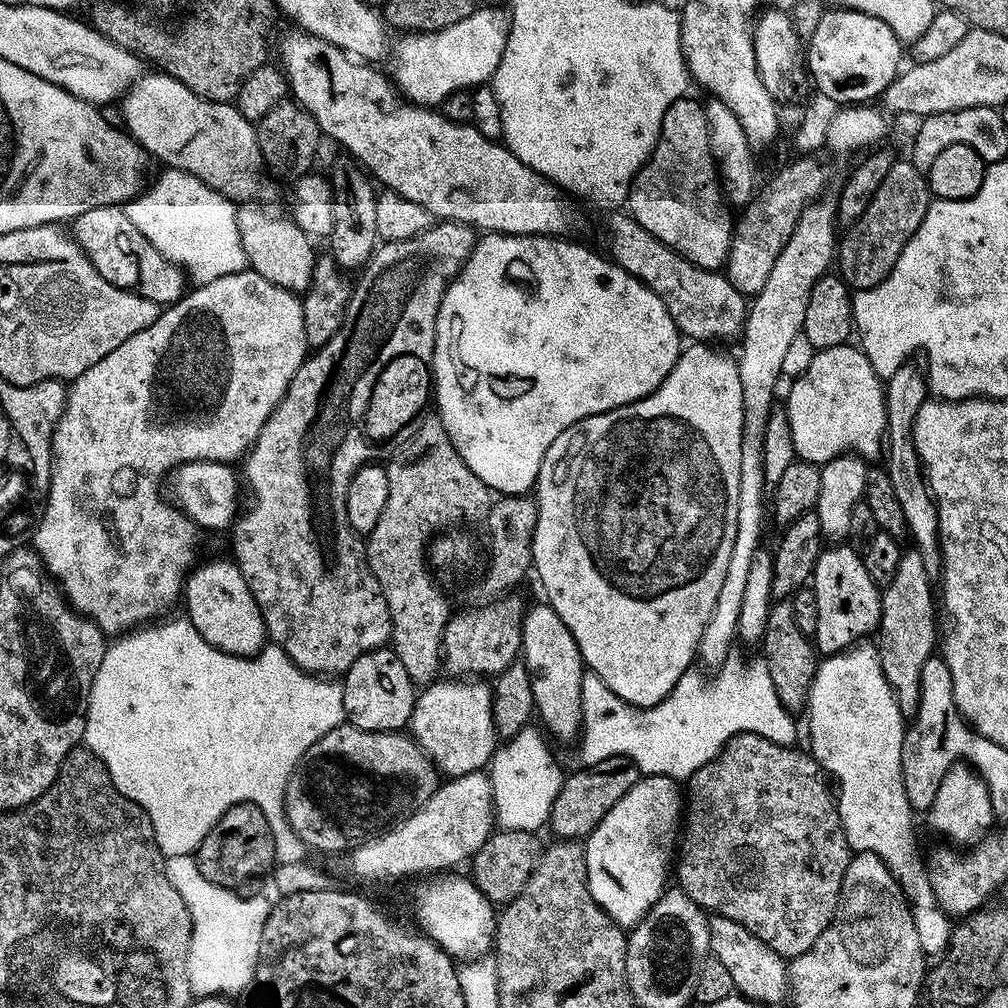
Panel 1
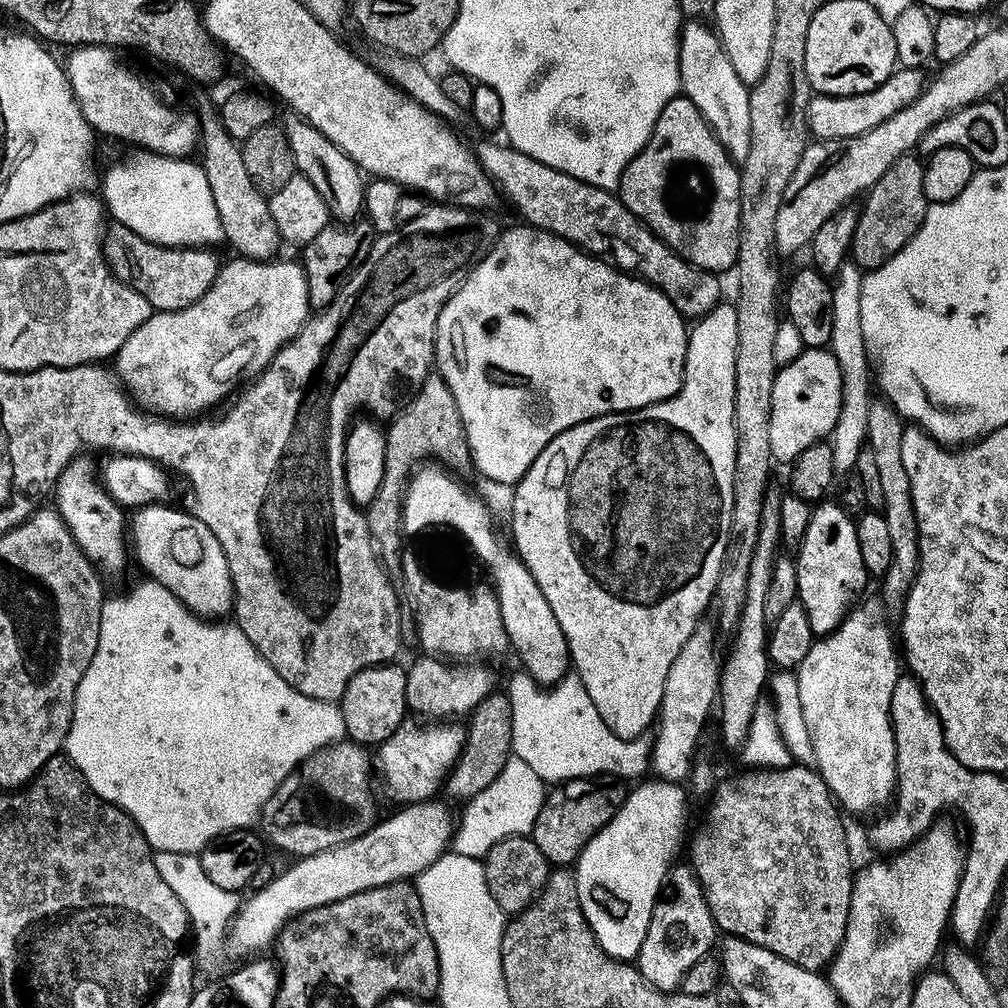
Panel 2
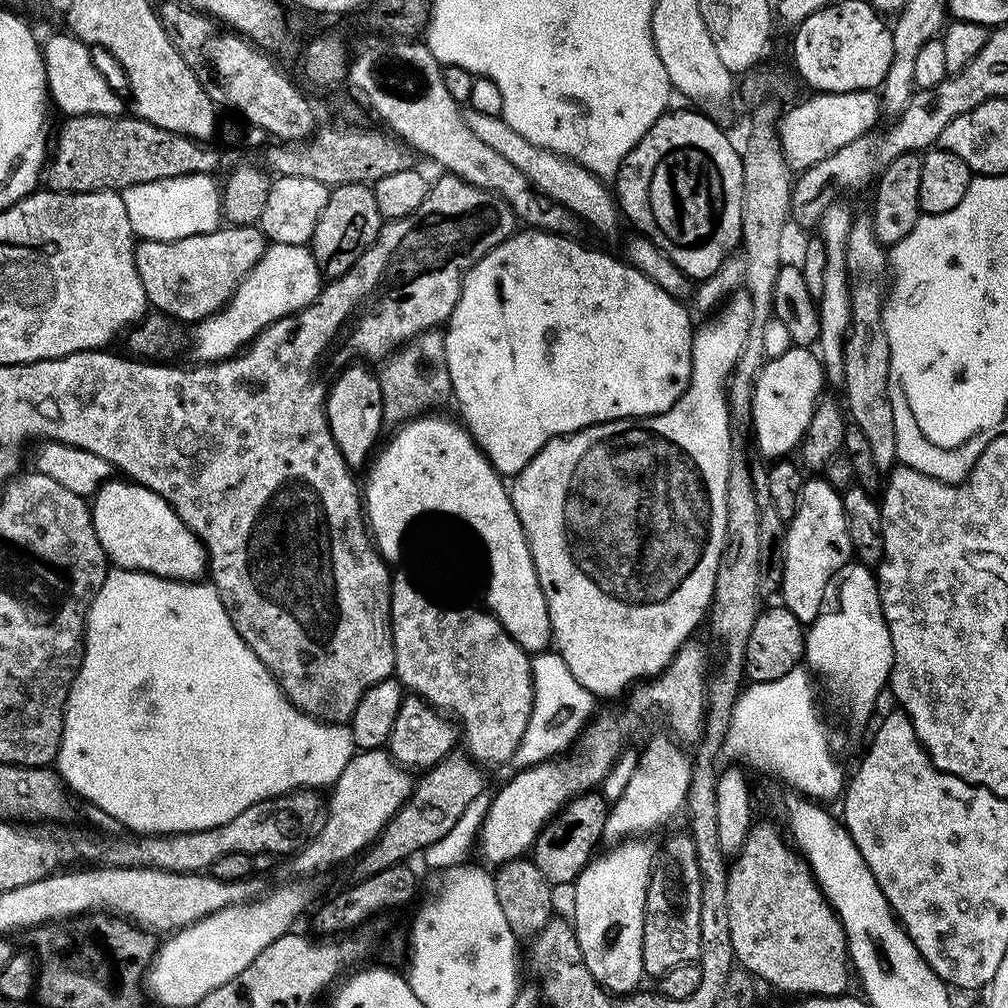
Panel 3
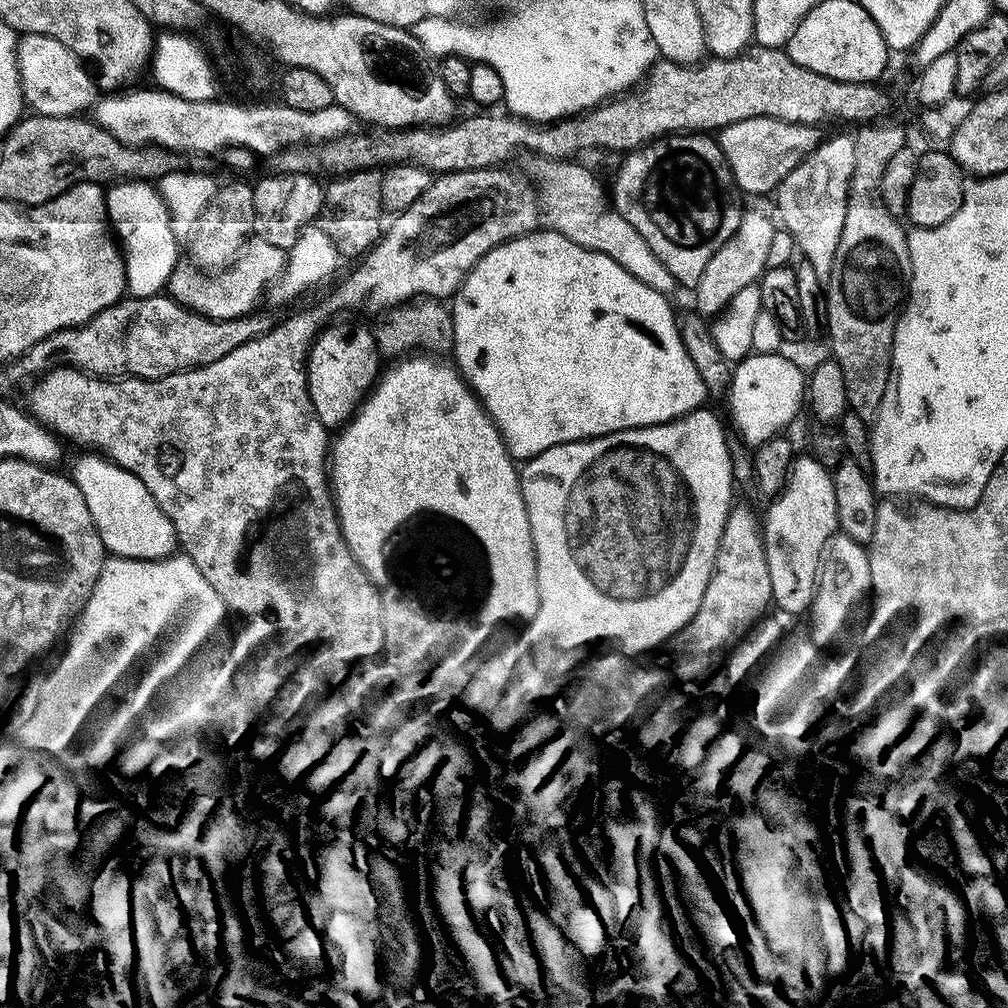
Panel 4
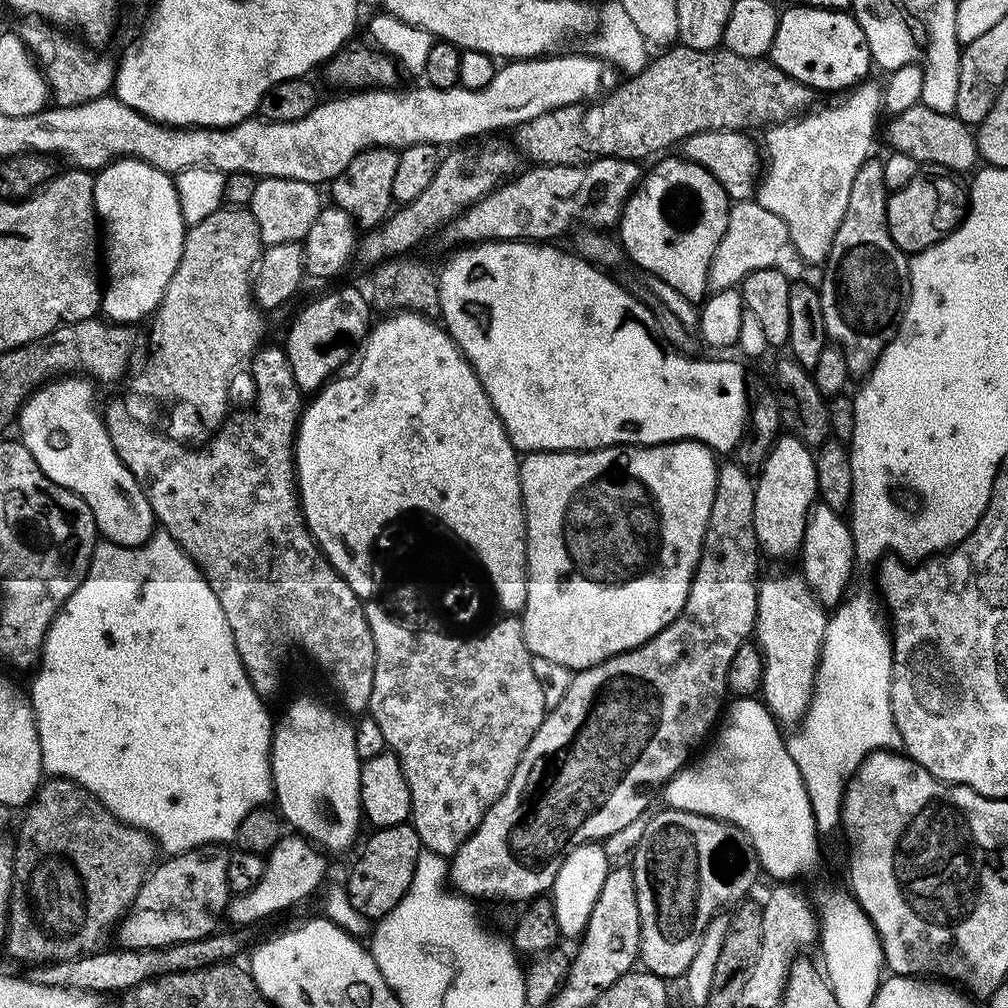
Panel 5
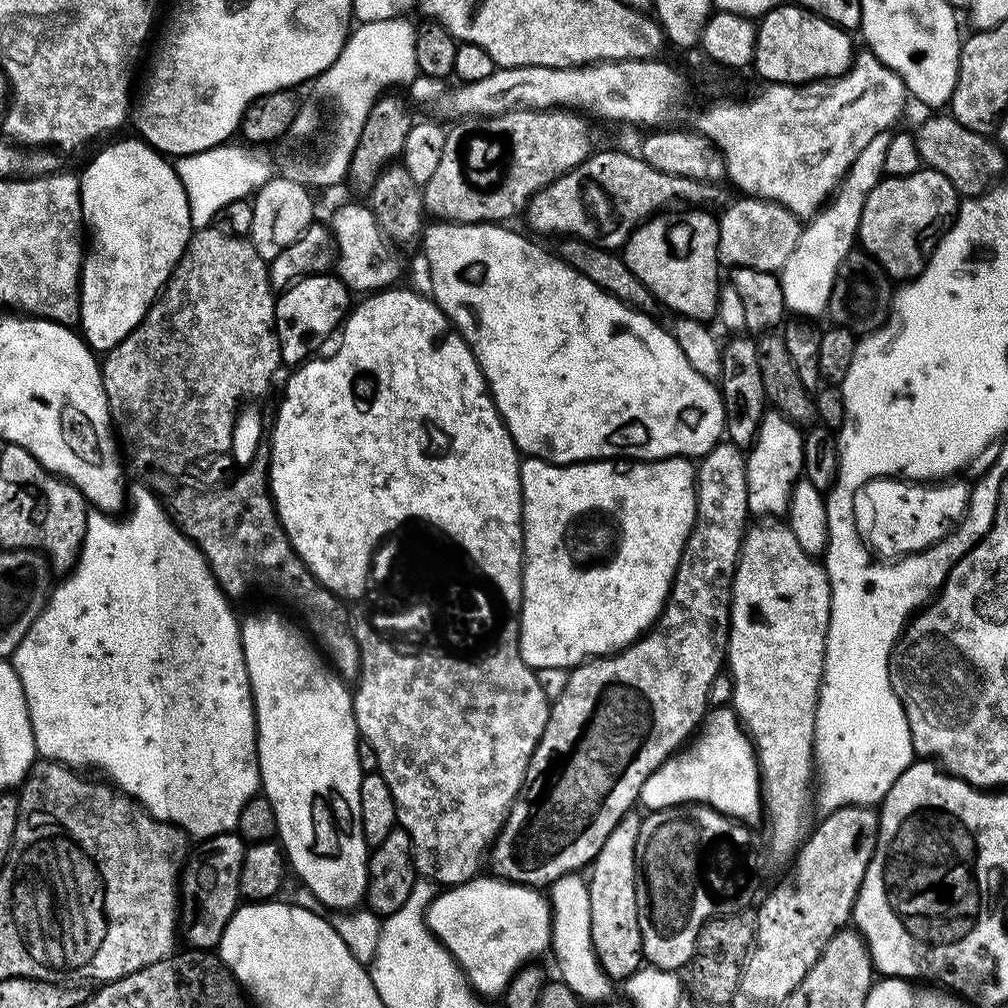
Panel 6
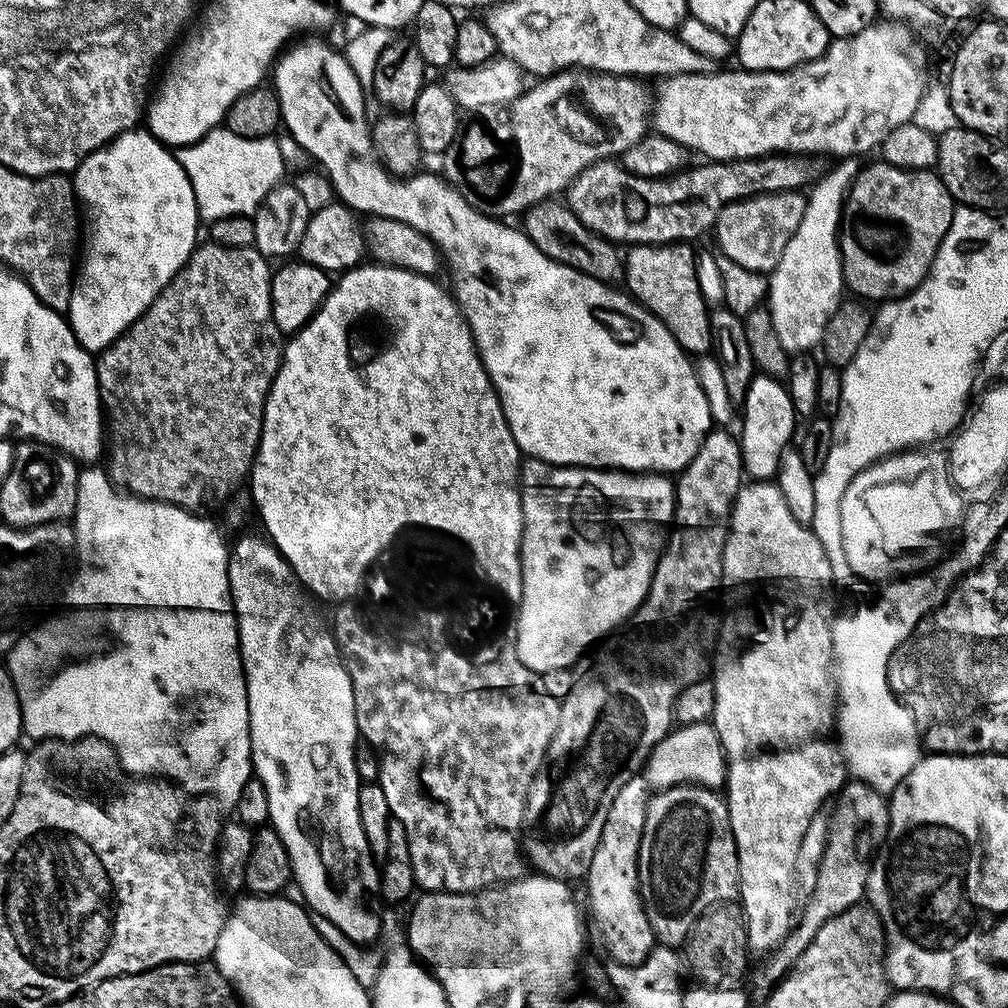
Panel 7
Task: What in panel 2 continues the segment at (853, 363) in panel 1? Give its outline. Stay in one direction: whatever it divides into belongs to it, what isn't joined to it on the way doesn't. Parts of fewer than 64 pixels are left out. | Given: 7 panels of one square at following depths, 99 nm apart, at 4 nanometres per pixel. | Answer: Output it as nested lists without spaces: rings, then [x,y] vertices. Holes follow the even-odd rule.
[[[805,348],[794,362],[783,365],[774,378],[774,394],[770,410],[770,450],[773,461],[791,462],[806,446],[817,443],[821,438],[831,437],[832,427],[838,422],[842,410],[842,370],[828,348]]]

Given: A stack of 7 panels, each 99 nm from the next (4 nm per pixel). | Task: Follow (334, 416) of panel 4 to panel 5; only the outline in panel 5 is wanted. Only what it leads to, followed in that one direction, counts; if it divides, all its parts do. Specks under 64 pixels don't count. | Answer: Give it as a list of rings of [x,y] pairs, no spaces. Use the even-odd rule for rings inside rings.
[[[336,288],[333,292],[324,292],[321,296],[316,296],[296,317],[292,320],[292,325],[288,328],[288,337],[282,341],[284,353],[288,356],[290,370],[294,370],[296,385],[301,390],[319,390],[337,375],[340,363],[344,360],[343,348],[347,344],[363,341],[367,337],[374,323],[374,308],[369,297],[364,296],[356,288]]]

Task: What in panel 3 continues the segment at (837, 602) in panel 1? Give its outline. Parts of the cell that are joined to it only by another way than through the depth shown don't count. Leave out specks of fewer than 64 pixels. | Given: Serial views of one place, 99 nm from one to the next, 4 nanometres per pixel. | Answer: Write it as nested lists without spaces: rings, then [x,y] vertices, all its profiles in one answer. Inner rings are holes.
[[[826,479],[803,481],[800,490],[800,499],[796,505],[796,514],[787,521],[785,527],[785,573],[778,593],[783,607],[798,618],[798,622],[805,626],[813,624],[820,609],[824,607],[826,593],[834,579],[837,568],[849,563],[853,559],[852,543],[844,517],[844,497]]]

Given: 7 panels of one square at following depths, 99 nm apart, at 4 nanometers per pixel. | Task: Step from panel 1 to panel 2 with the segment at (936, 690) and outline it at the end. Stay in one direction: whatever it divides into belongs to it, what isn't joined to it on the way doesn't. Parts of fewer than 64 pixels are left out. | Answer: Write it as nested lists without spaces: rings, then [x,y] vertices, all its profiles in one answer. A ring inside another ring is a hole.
[[[901,674],[896,679],[894,694],[890,702],[890,718],[894,730],[894,742],[896,743],[896,788],[894,799],[891,801],[892,810],[874,825],[868,838],[871,844],[878,850],[895,853],[909,844],[914,843],[945,810],[943,808],[957,808],[964,815],[968,823],[968,836],[966,832],[966,855],[988,856],[988,828],[996,828],[996,816],[1000,816],[1000,774],[994,772],[973,772],[958,762],[954,754],[948,751],[944,742],[944,728],[940,725],[940,719],[932,711],[924,698],[924,692],[916,677],[911,674]]]

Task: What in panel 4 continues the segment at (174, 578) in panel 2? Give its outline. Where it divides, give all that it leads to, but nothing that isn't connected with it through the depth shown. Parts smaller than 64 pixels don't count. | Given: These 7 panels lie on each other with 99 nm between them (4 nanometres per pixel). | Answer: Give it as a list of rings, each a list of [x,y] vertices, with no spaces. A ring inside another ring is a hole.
[[[88,454],[92,456],[80,456],[76,465],[70,471],[70,479],[82,490],[82,498],[86,498],[86,506],[90,506],[90,518],[94,518],[94,526],[102,538],[105,549],[112,556],[125,556],[131,560],[162,560],[166,556],[173,555],[177,551],[178,541],[176,531],[166,518],[162,506],[154,502],[154,494],[142,486],[142,482],[125,468],[119,468],[117,464],[100,454]]]

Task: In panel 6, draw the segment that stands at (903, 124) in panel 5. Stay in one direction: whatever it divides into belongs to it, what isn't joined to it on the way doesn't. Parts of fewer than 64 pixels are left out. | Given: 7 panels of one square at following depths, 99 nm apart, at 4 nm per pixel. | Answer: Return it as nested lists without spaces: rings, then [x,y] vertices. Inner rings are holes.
[[[934,114],[922,127],[914,132],[917,152],[925,167],[938,170],[950,178],[957,193],[964,198],[978,196],[987,191],[989,186],[1004,173],[1006,154],[999,145],[985,136],[974,134],[966,129],[950,114]]]

